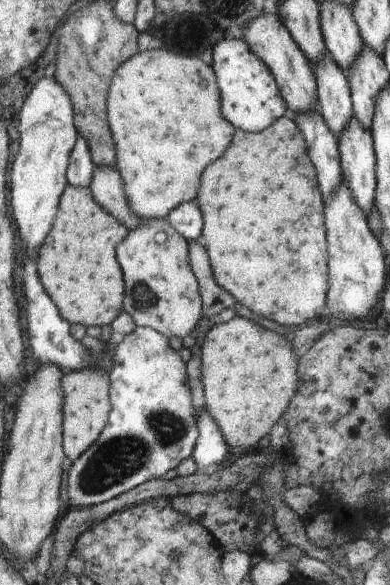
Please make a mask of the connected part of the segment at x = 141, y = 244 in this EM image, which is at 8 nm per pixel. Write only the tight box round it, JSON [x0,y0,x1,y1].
[115,218,203,338]

